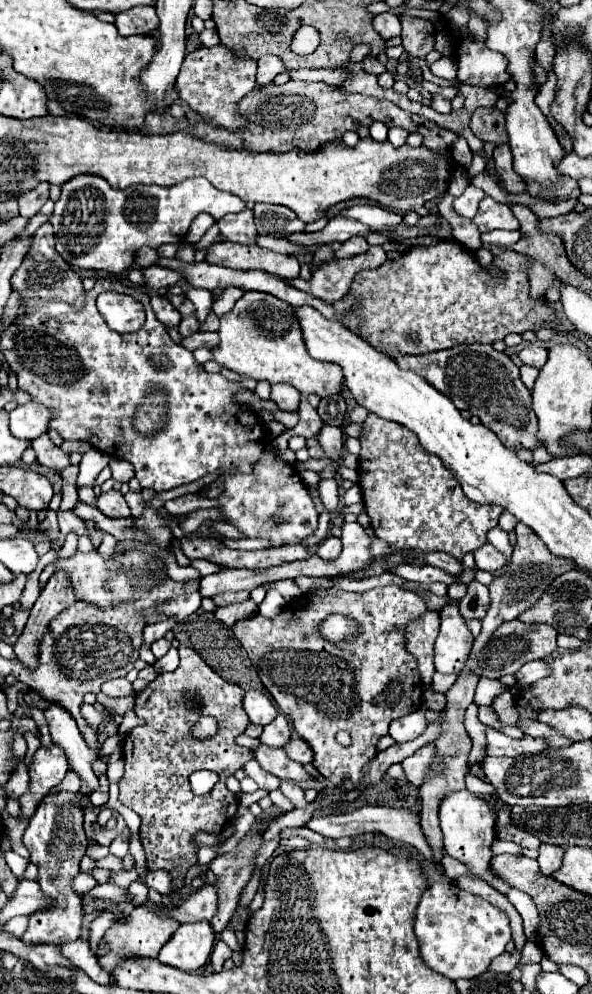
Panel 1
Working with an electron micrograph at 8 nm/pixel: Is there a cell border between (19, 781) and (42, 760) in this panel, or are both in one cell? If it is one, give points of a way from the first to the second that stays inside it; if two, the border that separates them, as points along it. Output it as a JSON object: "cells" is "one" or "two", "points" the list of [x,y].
{"cells":"two","points":[[19,800],[25,793],[27,793],[27,791],[29,791],[29,769]]}

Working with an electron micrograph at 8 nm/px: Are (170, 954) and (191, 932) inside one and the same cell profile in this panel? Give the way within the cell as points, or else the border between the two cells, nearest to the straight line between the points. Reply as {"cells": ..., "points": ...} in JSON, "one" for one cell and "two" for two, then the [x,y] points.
{"cells":"one","points":[[178,941]]}

